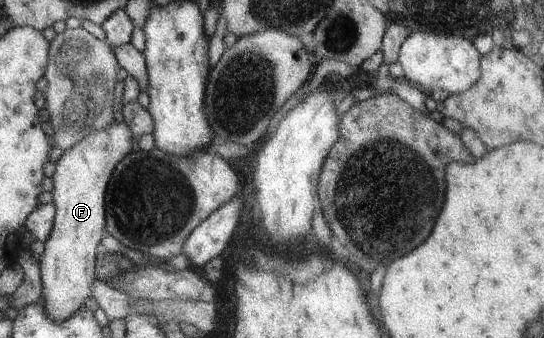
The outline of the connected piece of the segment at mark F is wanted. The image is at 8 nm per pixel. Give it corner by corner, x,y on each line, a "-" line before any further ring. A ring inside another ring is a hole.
111,121
105,129
93,131
77,141
71,149
62,151
55,163
55,170
51,176
52,203
55,207
53,225
49,237
44,241
43,253
39,256
40,278
42,283
43,309
45,315
53,321
67,321
85,305
85,299
91,297
91,284
95,278
95,254
100,250
99,241
104,233
104,197
108,177
117,161
129,153
131,147
131,131
124,121

